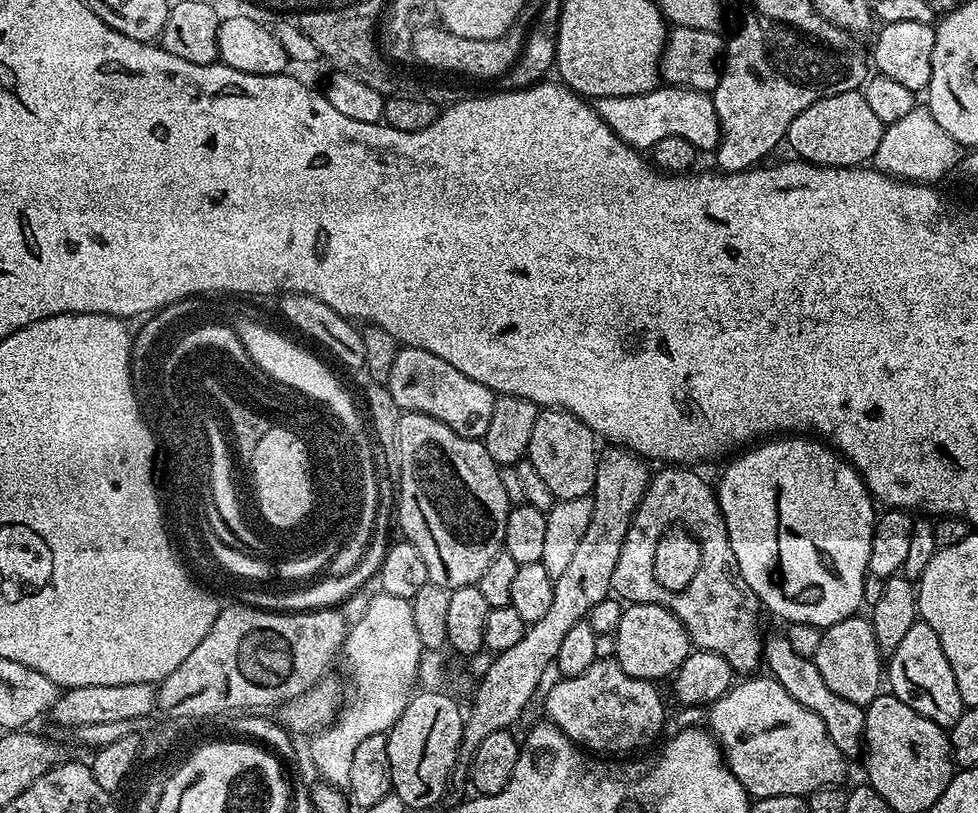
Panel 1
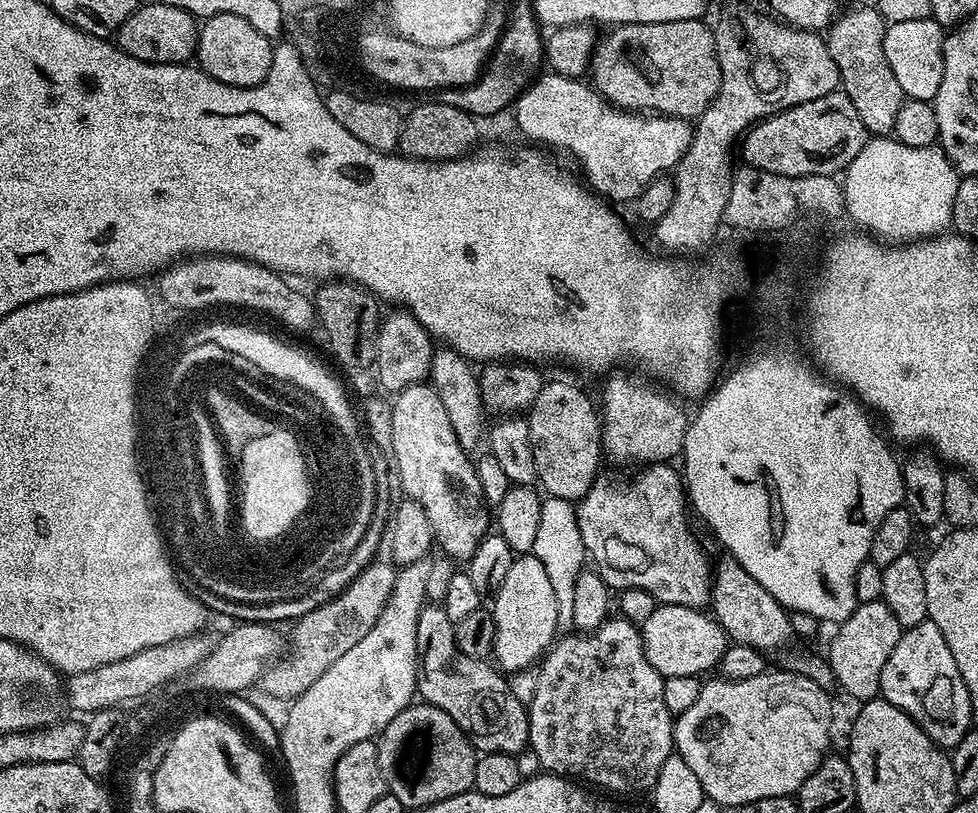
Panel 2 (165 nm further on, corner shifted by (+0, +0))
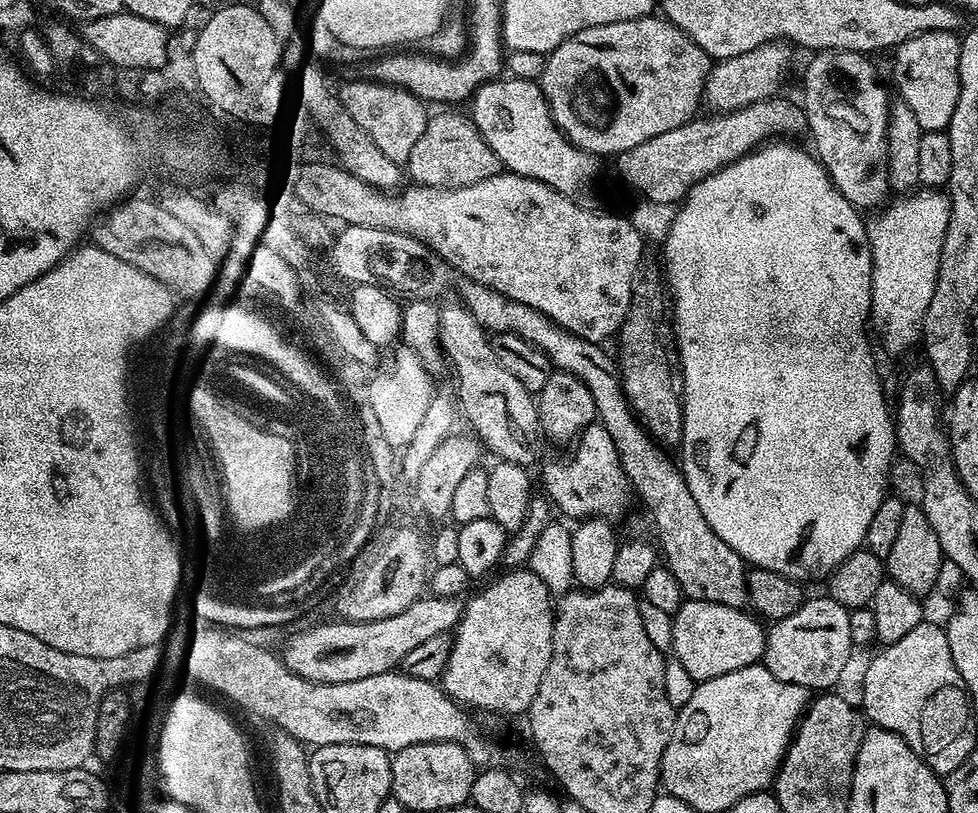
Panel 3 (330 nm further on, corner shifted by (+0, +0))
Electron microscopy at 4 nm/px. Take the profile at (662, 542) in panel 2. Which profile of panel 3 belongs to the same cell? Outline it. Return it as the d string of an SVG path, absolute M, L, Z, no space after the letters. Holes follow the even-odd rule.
M598 422L584 429L575 441L576 453L569 460L548 460L544 464L544 488L547 499L576 522L589 517L613 518L624 512L630 497L628 476L614 450L614 438Z

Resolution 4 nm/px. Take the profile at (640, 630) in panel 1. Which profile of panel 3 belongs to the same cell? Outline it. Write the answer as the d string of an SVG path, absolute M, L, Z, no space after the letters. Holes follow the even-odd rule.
M685 599L670 620L672 652L692 682L718 678L730 674L730 670L761 663L766 628L755 615L747 616L746 613L744 608L722 606L718 602Z

